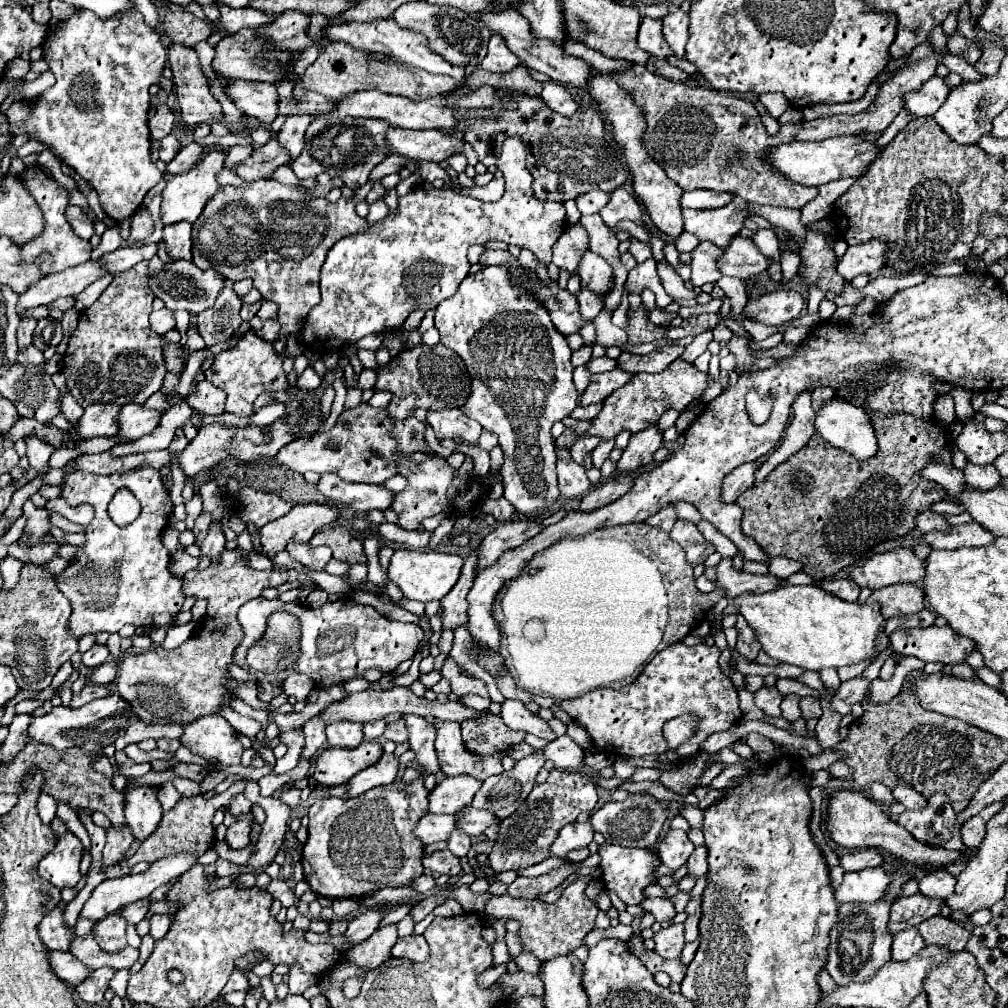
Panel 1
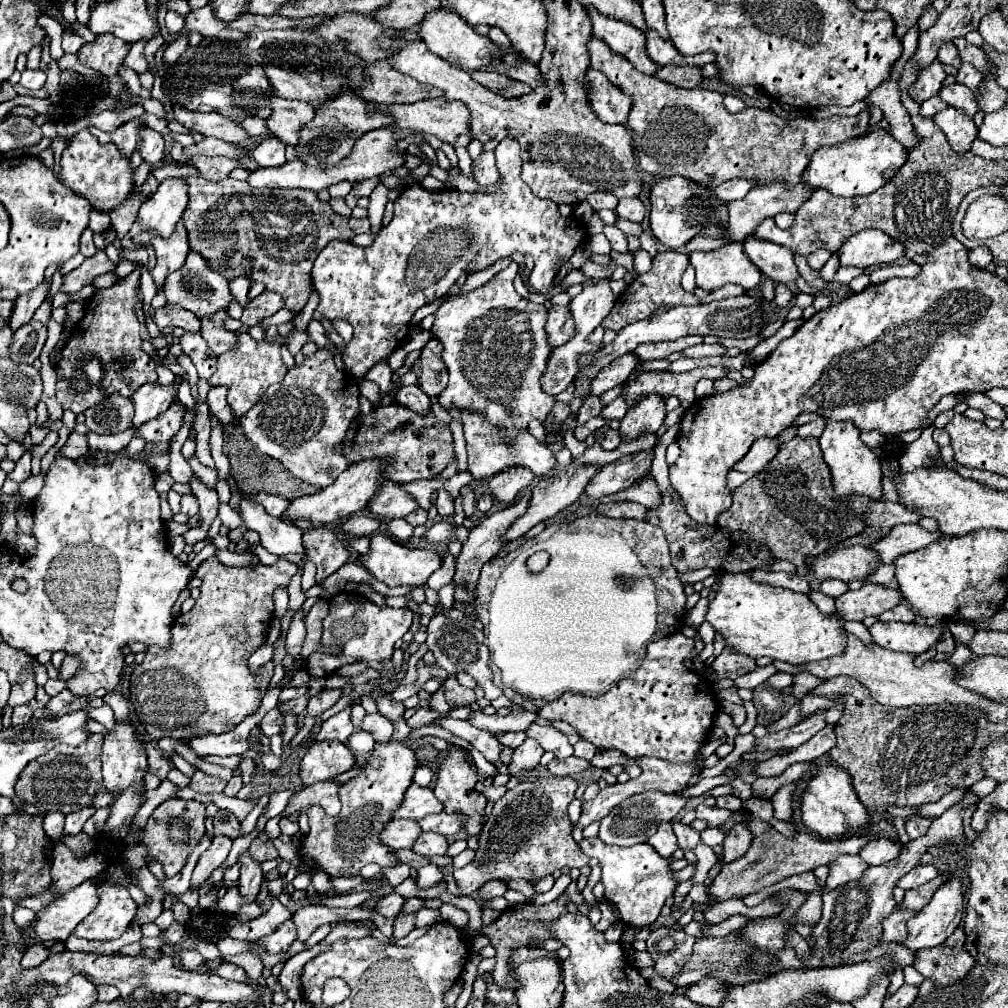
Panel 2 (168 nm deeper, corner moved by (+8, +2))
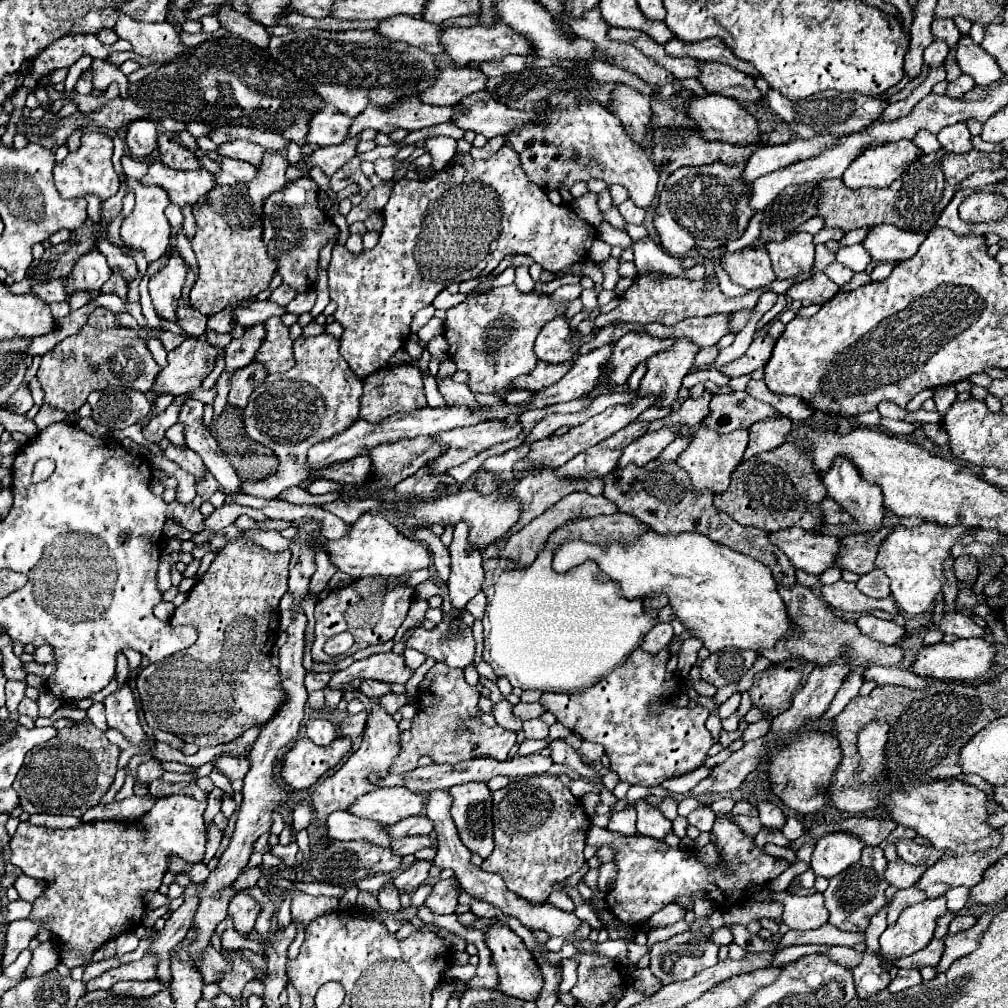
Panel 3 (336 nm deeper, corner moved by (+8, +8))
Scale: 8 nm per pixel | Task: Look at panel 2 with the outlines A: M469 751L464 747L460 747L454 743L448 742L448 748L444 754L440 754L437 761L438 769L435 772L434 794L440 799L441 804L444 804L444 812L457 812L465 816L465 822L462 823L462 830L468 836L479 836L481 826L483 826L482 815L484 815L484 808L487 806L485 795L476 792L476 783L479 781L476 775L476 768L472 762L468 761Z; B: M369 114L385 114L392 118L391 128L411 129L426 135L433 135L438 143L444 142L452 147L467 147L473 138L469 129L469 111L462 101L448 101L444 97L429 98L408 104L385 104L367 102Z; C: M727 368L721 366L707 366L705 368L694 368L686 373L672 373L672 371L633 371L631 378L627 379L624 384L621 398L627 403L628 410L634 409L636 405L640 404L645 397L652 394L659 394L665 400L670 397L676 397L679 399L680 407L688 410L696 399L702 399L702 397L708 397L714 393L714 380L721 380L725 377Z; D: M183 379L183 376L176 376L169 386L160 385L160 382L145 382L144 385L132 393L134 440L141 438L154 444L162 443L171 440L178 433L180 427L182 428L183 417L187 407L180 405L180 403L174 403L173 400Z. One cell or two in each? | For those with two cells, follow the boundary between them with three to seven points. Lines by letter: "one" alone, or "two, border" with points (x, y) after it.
A: one
B: one
C: two, border (712, 381), (706, 376), (695, 385), (693, 392), (696, 398)
D: two, border (172, 401), (164, 412), (134, 429)

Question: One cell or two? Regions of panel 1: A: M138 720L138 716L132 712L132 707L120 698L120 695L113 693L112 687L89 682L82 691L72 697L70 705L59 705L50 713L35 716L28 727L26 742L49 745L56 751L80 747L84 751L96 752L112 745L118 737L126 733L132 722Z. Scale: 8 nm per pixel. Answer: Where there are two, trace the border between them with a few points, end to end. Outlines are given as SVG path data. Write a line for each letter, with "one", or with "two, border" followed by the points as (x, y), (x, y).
A: two, border (112, 693), (108, 696), (91, 699), (75, 708), (66, 706)

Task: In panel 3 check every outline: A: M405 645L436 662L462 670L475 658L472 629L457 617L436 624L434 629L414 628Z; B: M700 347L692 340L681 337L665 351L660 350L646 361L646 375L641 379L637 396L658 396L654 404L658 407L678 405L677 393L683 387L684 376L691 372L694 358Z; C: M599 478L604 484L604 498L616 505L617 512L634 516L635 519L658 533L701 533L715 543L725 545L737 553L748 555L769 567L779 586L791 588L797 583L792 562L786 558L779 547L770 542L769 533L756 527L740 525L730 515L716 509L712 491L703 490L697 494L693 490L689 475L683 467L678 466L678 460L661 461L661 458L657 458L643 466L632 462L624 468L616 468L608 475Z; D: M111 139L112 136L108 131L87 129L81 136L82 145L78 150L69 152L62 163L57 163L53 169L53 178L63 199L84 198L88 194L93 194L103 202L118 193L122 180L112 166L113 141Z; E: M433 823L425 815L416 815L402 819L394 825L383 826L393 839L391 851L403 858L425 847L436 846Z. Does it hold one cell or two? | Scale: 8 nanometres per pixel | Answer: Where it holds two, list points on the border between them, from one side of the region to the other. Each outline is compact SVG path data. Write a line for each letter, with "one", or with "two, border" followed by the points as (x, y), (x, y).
A: one
B: one
C: one
D: one
E: two, border (433, 837), (429, 835), (408, 835), (393, 840)

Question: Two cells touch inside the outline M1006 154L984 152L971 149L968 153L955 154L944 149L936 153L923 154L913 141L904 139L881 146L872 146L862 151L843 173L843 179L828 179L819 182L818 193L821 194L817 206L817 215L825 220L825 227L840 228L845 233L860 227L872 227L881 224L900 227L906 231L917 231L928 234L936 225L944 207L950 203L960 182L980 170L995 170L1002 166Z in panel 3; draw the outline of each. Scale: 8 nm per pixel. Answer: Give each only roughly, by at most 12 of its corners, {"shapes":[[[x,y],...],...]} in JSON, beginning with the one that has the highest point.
{"shapes":[[[908,139],[868,147],[849,189],[888,188],[923,152]],[[940,148],[888,188],[819,182],[817,215],[845,233],[928,234],[960,182],[1005,152]]]}

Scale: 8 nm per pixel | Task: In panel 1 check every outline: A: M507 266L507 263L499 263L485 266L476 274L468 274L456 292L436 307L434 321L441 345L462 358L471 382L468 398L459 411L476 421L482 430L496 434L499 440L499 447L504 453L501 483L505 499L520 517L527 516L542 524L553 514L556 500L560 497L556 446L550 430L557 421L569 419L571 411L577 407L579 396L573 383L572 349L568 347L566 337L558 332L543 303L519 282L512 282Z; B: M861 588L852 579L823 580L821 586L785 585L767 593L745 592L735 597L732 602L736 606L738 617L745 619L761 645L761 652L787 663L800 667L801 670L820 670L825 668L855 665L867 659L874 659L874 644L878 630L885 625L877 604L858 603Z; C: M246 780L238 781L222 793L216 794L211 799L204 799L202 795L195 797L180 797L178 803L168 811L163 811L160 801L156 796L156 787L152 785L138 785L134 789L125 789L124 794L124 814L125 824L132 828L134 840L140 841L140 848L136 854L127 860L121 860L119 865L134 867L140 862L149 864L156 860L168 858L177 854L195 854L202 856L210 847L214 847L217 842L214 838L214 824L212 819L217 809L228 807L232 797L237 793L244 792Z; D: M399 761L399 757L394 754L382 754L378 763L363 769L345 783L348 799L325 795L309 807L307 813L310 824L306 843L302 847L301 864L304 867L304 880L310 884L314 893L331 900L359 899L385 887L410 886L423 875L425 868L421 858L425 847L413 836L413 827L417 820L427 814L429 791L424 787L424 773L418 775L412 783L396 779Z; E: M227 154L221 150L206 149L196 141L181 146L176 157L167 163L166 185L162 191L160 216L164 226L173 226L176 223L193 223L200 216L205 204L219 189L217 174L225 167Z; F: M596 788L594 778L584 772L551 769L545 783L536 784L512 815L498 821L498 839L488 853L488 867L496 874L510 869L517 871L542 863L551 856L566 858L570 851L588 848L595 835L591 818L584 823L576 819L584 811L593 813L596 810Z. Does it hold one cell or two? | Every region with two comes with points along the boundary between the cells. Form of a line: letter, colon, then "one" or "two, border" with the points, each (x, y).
A: one
B: two, border (820, 586), (842, 599), (857, 602)
C: two, border (163, 811), (155, 829), (142, 842)
D: two, border (395, 778), (386, 784), (379, 784), (354, 797), (348, 798)
E: two, border (206, 149), (199, 160), (186, 172), (167, 175)
F: two, border (575, 821), (569, 822), (555, 836), (550, 848), (551, 855)

